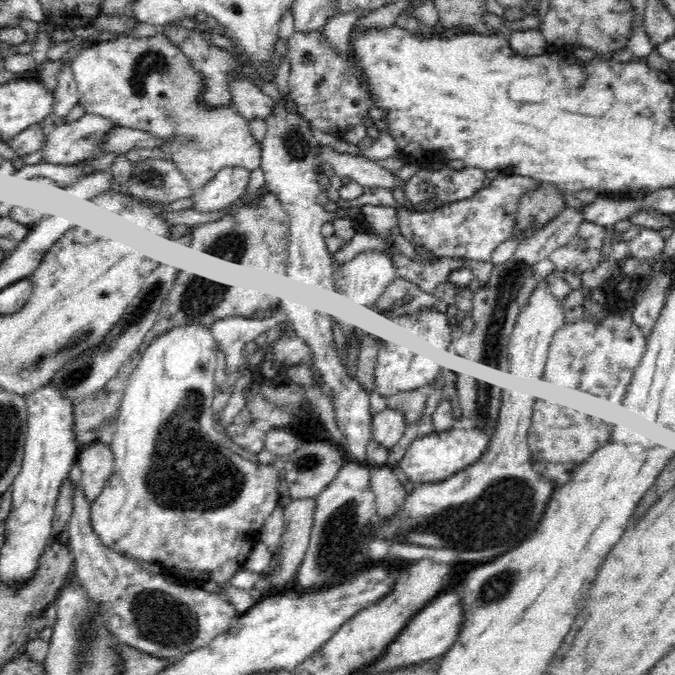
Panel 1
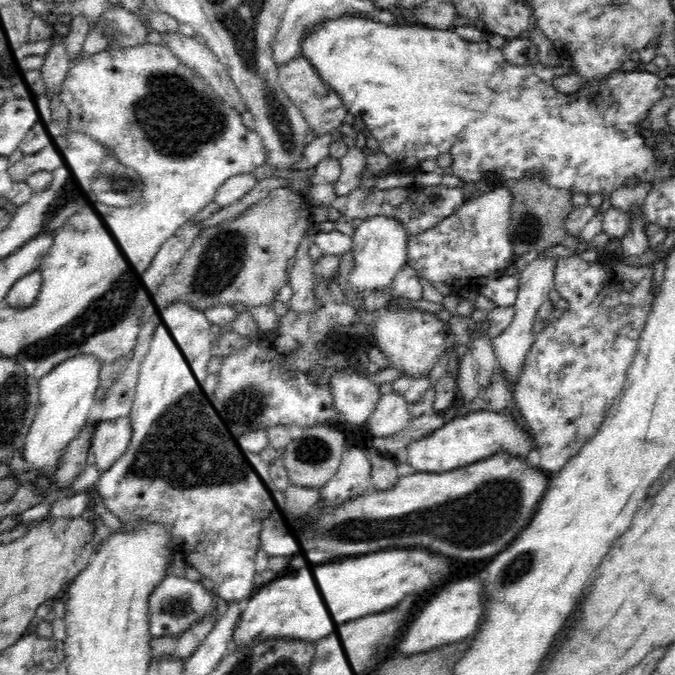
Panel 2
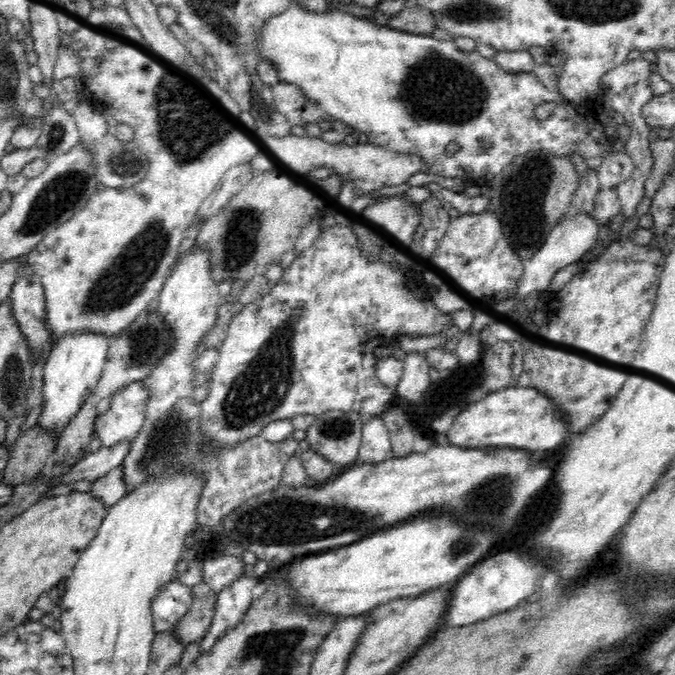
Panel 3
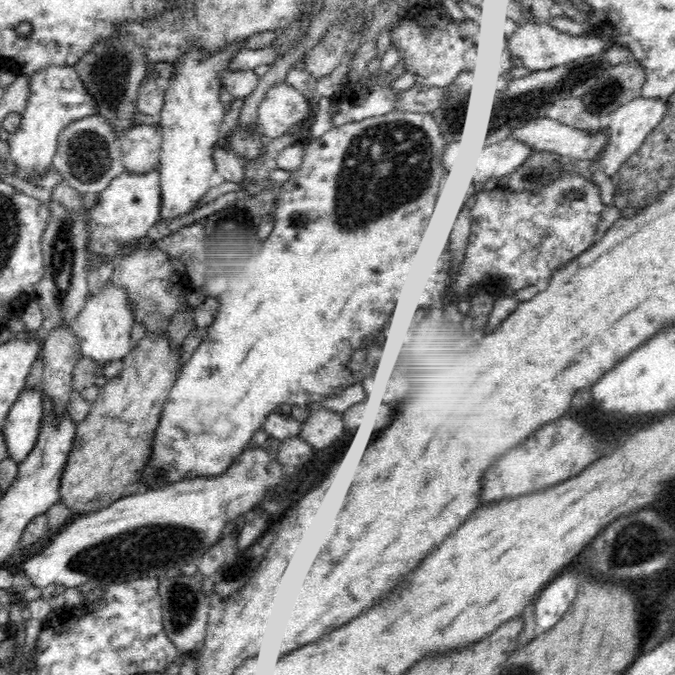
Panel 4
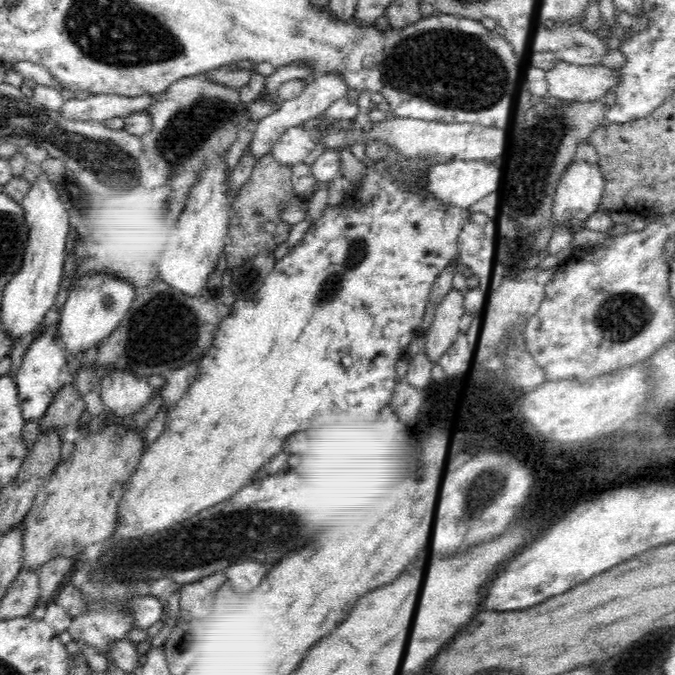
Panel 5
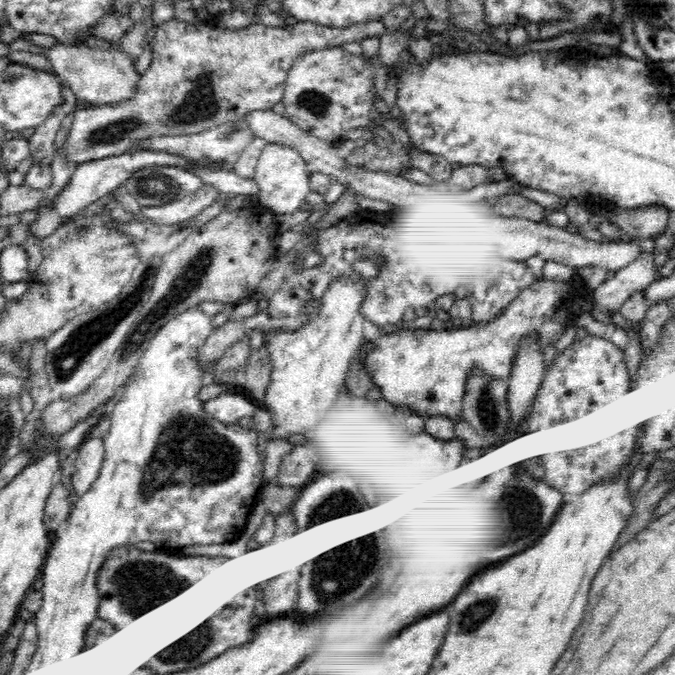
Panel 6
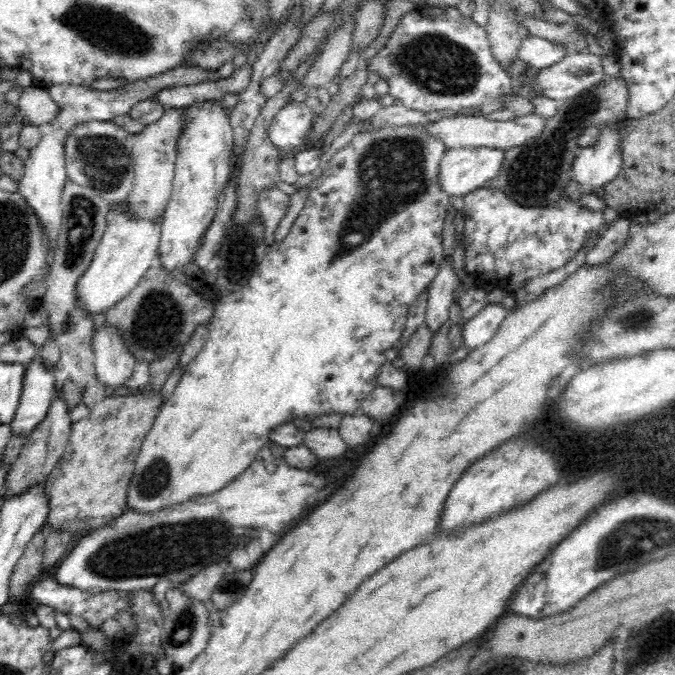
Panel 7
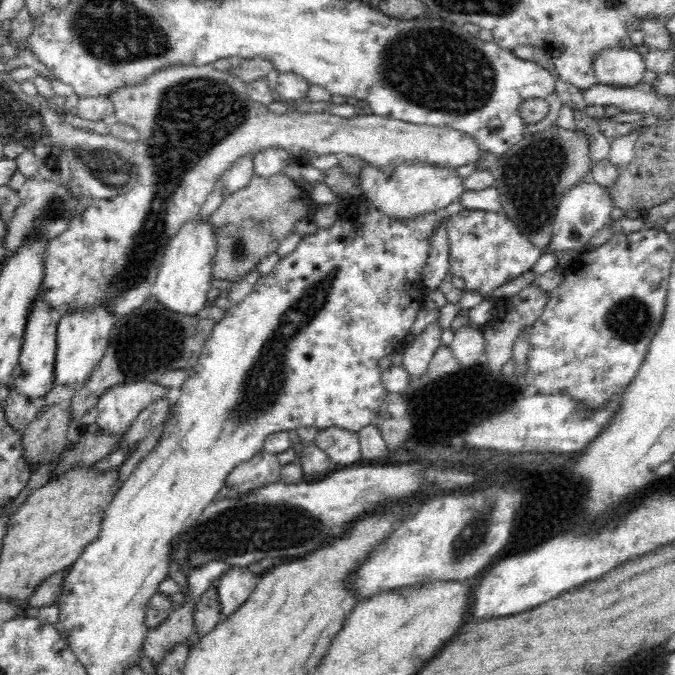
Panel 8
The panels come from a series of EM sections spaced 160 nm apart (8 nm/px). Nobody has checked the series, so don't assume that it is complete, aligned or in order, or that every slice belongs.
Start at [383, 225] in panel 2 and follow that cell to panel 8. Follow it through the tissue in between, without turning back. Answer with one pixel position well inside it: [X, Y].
[402, 193]

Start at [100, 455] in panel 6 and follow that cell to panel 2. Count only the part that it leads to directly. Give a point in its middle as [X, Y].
[112, 439]

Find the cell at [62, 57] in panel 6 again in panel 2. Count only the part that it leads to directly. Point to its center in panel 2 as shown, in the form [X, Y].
[102, 267]

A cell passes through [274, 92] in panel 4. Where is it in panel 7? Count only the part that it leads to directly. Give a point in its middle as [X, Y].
[292, 126]

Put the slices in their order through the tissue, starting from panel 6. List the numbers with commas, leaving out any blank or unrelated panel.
6, 1, 2, 3, 8, 5, 7, 4

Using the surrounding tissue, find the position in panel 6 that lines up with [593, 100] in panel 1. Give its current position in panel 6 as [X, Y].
[582, 95]

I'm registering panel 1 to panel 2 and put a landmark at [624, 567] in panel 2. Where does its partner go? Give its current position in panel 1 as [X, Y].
[625, 570]

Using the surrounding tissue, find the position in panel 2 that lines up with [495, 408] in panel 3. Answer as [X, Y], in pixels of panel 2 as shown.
[481, 425]

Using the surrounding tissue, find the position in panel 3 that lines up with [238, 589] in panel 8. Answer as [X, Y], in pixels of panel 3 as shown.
[241, 585]

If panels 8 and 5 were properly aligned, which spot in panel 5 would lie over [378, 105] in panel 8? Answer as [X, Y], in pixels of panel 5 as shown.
[392, 108]

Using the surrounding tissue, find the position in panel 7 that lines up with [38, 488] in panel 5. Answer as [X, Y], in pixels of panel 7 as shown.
[35, 487]

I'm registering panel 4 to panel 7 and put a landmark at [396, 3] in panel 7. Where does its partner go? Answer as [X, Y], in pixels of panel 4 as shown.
[385, 0]

